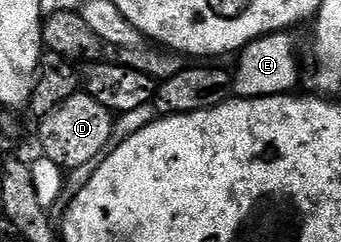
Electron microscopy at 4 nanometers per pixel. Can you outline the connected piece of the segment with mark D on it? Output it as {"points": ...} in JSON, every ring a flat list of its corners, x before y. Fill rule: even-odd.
{"points":[[79,90,54,112,40,117,41,148,45,151,42,152,44,159,55,162,62,170,81,168,89,163,92,165,110,147,114,119,114,113,109,112,99,102,95,102,95,98,91,98,88,92]]}

